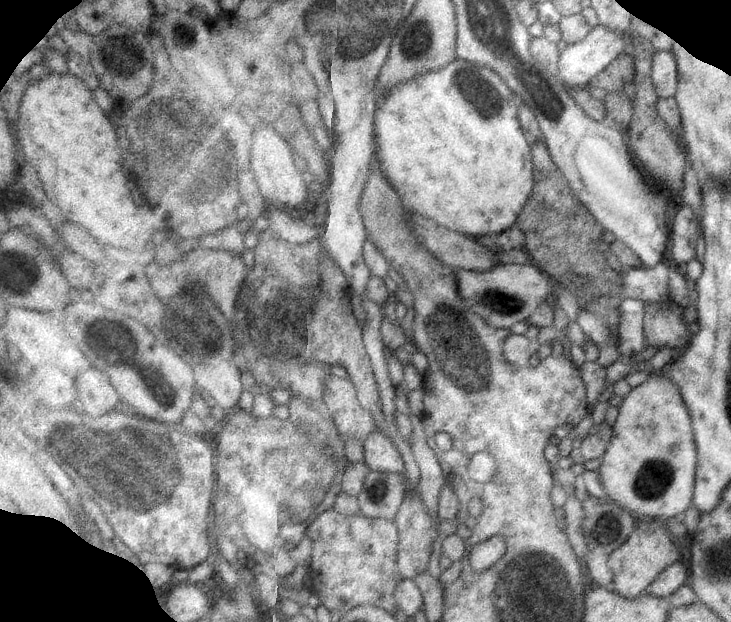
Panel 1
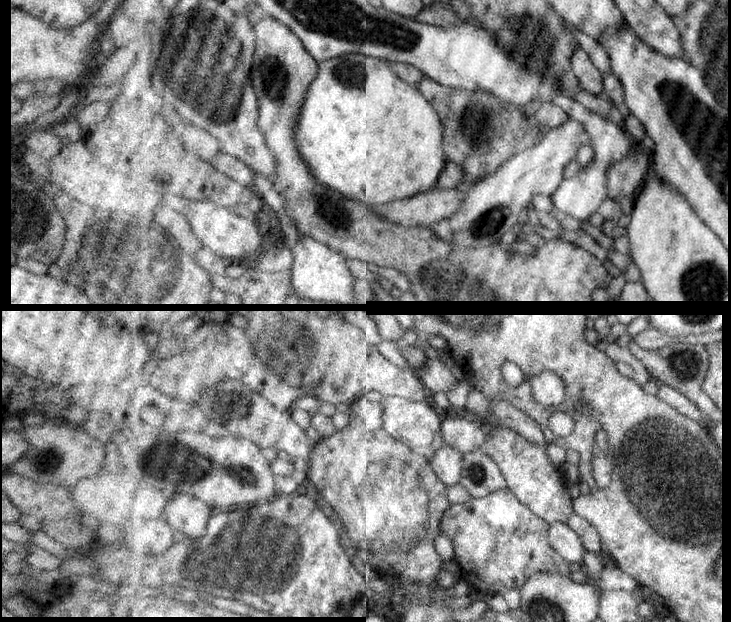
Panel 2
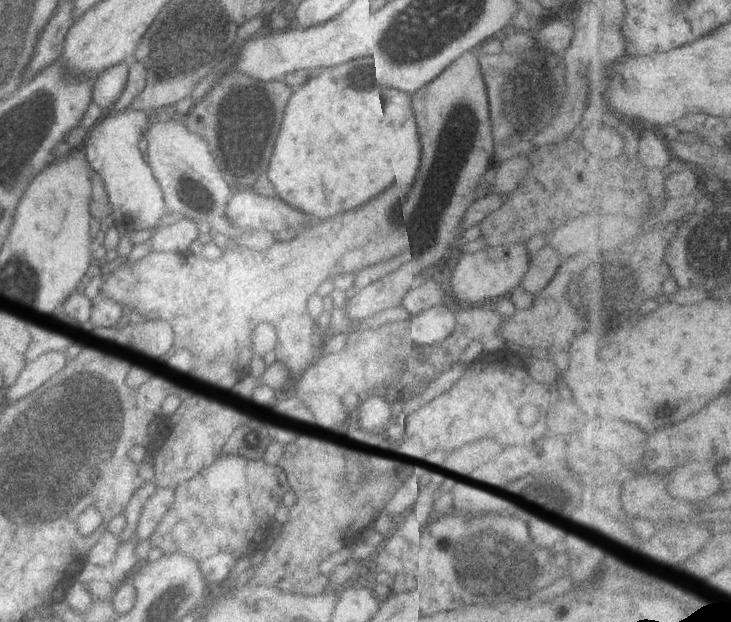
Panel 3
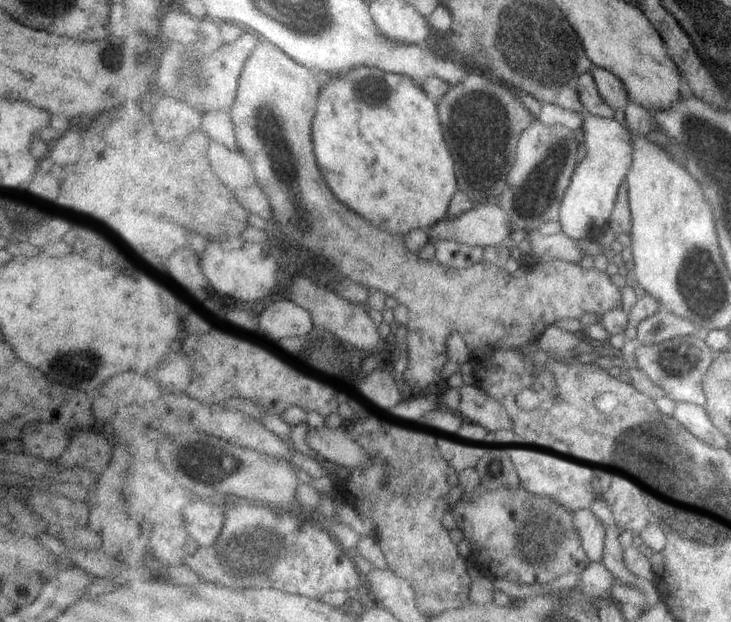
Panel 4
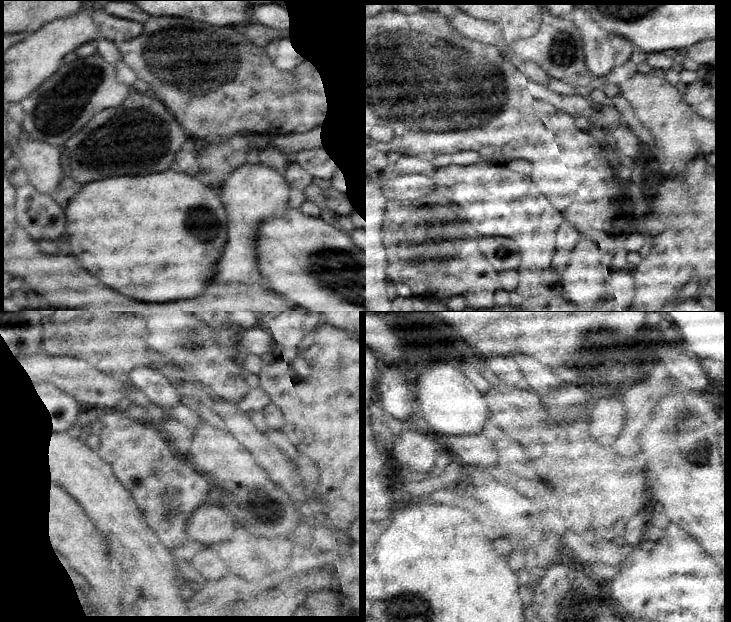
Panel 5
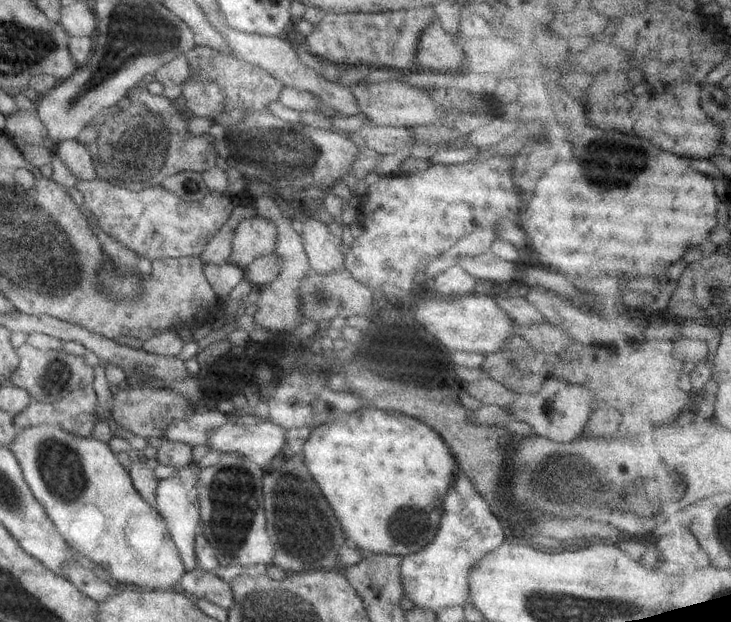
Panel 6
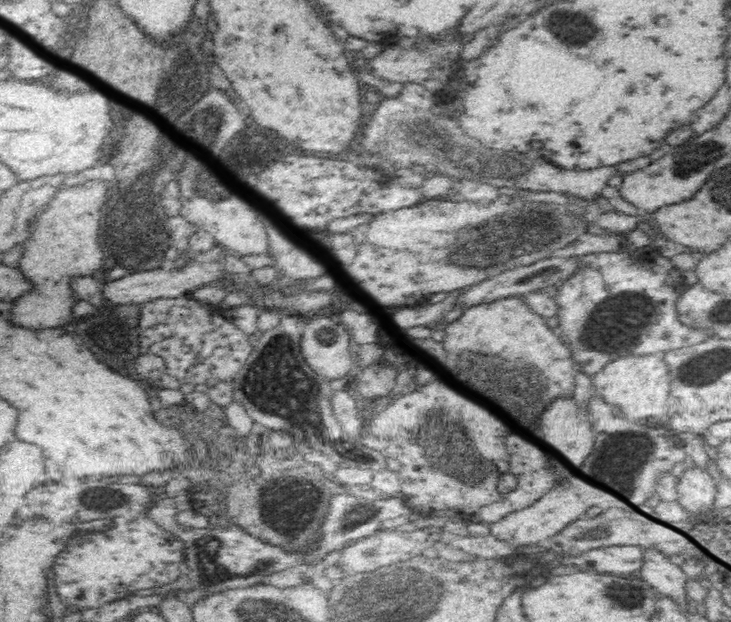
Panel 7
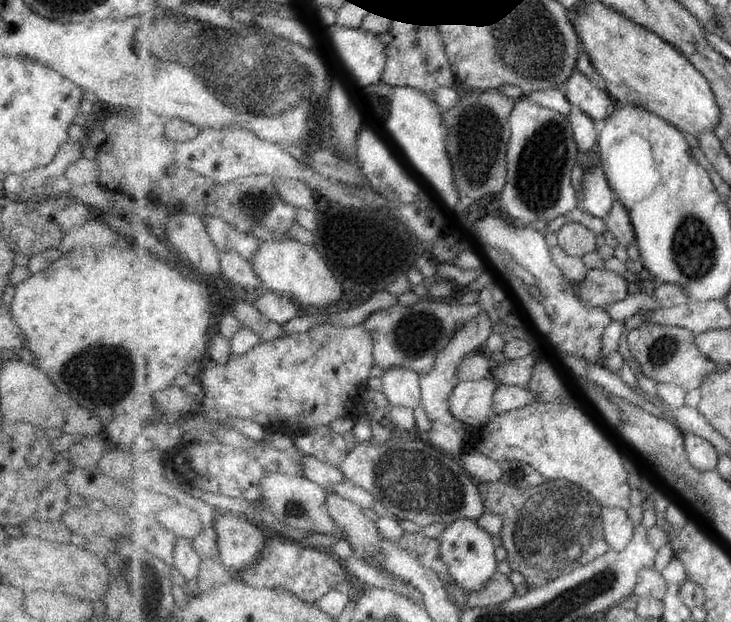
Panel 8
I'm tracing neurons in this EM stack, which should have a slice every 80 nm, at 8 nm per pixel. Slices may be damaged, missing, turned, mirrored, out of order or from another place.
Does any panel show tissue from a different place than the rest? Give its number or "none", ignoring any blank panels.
7

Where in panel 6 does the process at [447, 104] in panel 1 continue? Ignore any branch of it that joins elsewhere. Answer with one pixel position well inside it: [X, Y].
[382, 475]

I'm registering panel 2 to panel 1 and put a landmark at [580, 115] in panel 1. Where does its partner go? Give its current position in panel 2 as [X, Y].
[435, 31]

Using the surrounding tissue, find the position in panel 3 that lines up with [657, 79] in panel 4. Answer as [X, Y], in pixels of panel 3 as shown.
[65, 71]

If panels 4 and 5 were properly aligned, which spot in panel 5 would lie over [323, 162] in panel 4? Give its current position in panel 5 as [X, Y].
[164, 300]

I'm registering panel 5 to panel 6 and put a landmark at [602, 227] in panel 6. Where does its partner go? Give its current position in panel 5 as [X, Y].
[450, 558]

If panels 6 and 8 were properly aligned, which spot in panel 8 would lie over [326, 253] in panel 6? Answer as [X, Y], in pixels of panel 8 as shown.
[396, 370]

